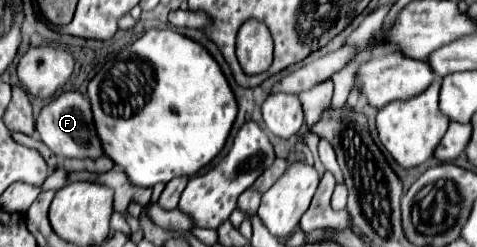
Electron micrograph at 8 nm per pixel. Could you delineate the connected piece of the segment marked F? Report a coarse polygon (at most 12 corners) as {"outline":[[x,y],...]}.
{"outline":[[63,92],[35,120],[63,158],[99,158],[91,106]]}

